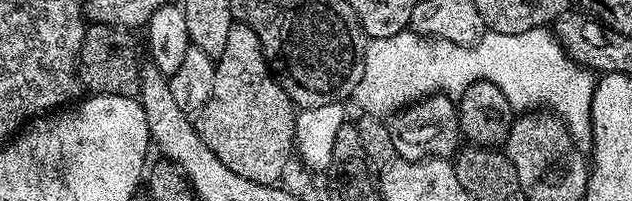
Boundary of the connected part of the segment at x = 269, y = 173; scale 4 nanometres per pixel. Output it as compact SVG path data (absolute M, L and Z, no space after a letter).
M234 23L231 34L227 34L227 46L223 46L223 54L215 60L215 82L211 85L211 94L195 114L195 123L199 138L203 138L215 158L219 158L227 170L239 174L239 178L247 178L256 184L276 185L282 179L285 167L294 159L297 139L295 105L281 89L280 82L273 79L259 38L246 24Z

